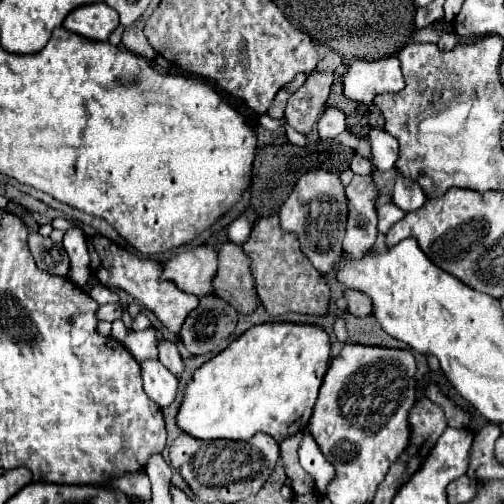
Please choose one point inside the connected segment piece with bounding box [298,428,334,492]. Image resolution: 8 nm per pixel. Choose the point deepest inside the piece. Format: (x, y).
(312, 460)

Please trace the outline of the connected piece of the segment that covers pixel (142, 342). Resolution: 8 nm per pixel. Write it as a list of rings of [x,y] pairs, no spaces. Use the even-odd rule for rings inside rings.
[[[148,328],[142,332],[130,332],[124,342],[122,342],[130,354],[140,362],[144,358],[156,358],[158,356],[158,348],[156,348],[156,330]]]

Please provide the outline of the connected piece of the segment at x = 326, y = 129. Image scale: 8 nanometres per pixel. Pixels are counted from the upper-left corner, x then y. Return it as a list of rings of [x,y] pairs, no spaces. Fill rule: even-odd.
[[[326,108],[318,120],[318,134],[322,140],[326,138],[336,138],[338,134],[342,134],[346,130],[346,118],[344,112],[340,112],[338,108]]]

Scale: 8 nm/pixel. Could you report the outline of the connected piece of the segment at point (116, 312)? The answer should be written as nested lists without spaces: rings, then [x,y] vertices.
[[[104,304],[104,306],[98,306],[96,310],[96,318],[98,320],[108,320],[108,322],[114,322],[122,316],[122,308],[118,304]]]

